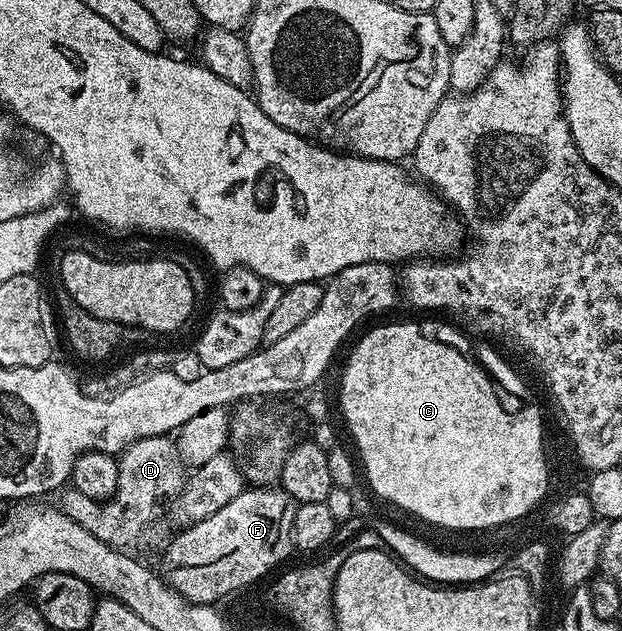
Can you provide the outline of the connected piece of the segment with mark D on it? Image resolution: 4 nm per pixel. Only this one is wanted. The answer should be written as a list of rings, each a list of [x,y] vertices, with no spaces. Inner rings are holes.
[[[150,436],[136,440],[119,453],[118,486],[111,500],[86,498],[78,489],[68,486],[59,493],[58,508],[82,530],[90,530],[94,538],[112,548],[136,550],[164,512],[164,503],[180,493],[186,479],[186,468],[175,443],[168,436]],[[185,471],[185,472],[184,472]]]

